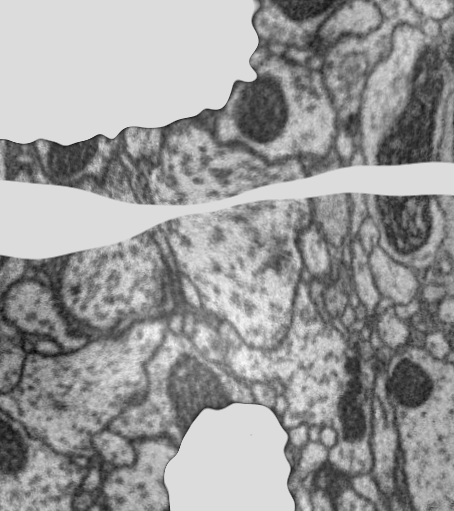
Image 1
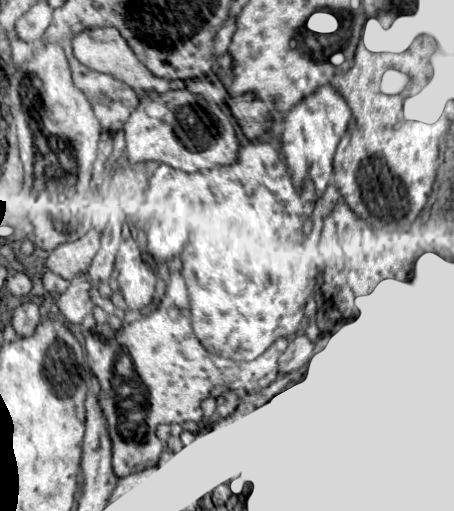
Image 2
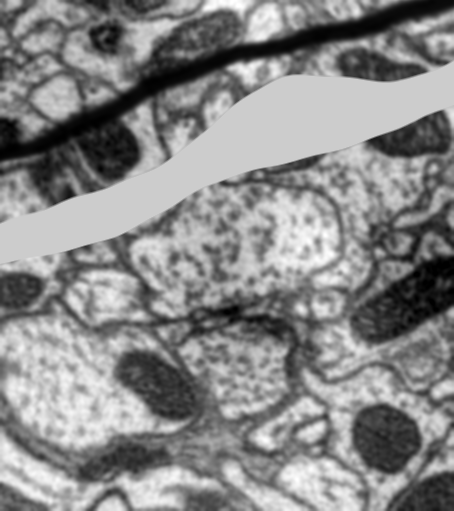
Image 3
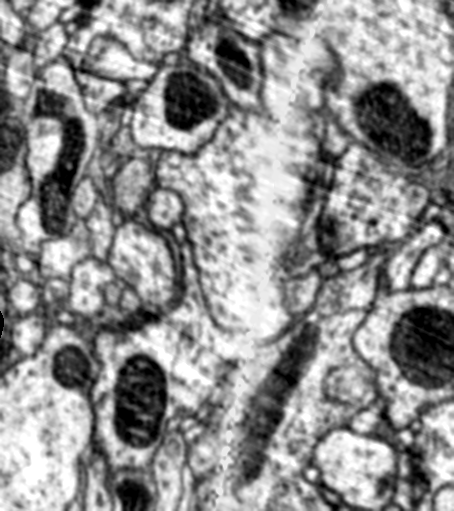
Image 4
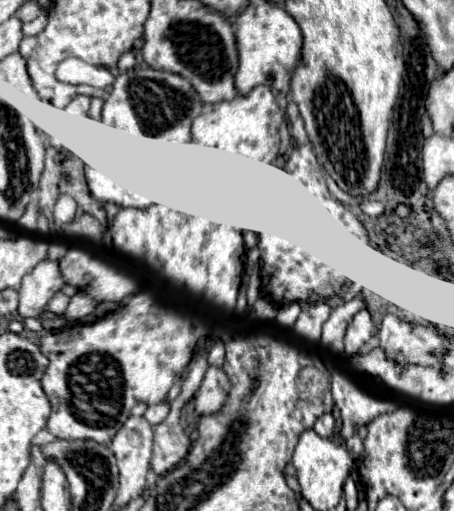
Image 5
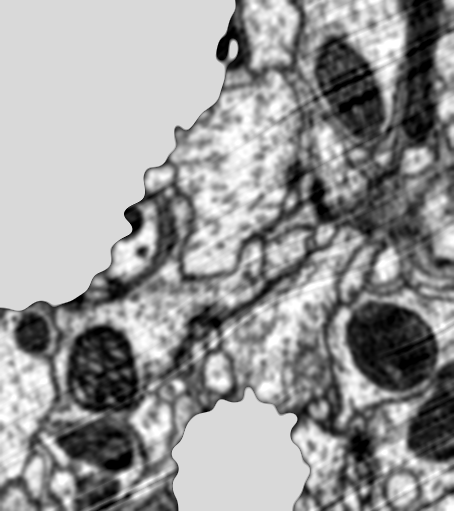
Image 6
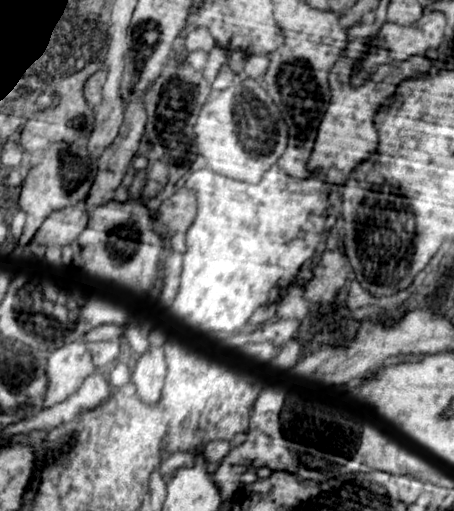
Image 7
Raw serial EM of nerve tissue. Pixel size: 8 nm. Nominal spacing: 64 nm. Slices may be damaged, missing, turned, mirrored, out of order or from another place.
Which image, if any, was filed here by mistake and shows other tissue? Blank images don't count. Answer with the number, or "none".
none

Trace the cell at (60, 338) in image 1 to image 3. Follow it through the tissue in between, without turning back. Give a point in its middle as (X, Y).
(272, 437)

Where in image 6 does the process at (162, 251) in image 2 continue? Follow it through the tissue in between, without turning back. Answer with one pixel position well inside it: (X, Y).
(157, 177)

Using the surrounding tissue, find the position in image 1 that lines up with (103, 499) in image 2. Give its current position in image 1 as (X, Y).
(382, 493)

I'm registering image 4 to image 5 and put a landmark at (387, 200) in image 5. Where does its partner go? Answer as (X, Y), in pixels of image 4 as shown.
(449, 153)

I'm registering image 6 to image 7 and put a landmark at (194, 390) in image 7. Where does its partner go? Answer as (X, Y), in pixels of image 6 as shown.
(266, 364)

